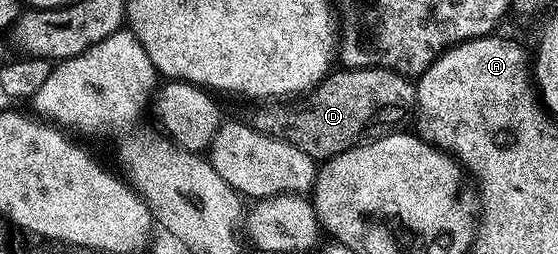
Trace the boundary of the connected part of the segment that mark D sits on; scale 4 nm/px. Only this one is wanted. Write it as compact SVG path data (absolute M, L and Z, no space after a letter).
M344 67L330 72L308 93L296 99L273 99L261 103L253 113L251 124L263 135L281 137L287 143L299 147L299 151L307 151L307 155L318 163L331 160L343 151L353 149L356 145L371 141L375 137L385 136L387 131L398 128L405 113L412 114L417 108L417 86L410 78L390 69L346 69Z

